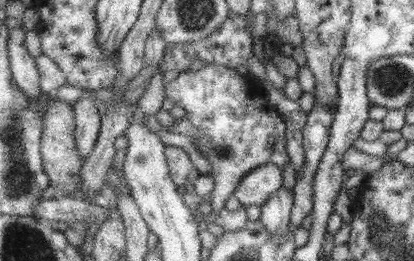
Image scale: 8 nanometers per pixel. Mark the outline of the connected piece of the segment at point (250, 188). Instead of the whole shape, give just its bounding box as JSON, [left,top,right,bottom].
[232,164,282,207]

